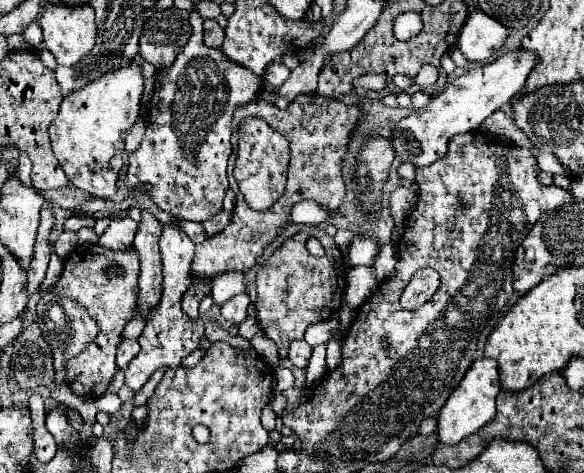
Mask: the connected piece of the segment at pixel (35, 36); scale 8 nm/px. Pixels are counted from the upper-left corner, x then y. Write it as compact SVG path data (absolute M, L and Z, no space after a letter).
M33 22L31 26L27 26L27 28L25 28L25 32L23 32L23 36L25 36L25 40L27 40L31 46L35 46L35 48L39 48L39 44L43 42L41 28L39 28L39 24L37 24L37 22Z

